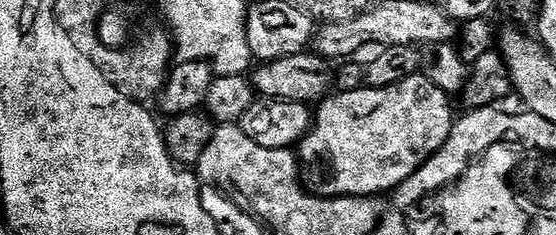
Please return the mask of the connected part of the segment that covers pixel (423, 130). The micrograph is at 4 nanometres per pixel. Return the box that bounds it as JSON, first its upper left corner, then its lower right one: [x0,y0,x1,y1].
[297,75,457,197]

